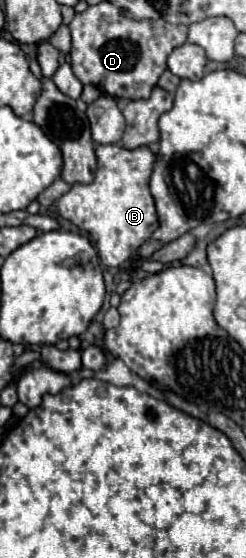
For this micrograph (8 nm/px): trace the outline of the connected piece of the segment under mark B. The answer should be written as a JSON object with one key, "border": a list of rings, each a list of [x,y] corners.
{"border":[[[97,144],[95,154],[95,180],[91,184],[73,184],[57,202],[57,210],[65,220],[89,234],[101,264],[107,268],[119,268],[159,228],[155,202],[149,192],[155,154],[147,146],[127,150],[119,144]]]}

